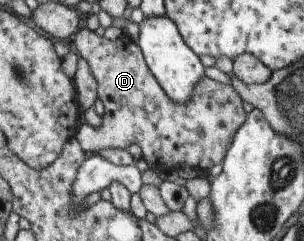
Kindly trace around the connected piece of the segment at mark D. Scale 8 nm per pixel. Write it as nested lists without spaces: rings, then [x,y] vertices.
[[[82,26],[77,33],[74,33],[72,42],[75,44],[77,54],[89,63],[91,75],[97,81],[97,97],[105,107],[99,127],[87,123],[77,128],[75,136],[87,155],[97,154],[104,149],[127,149],[137,144],[141,147],[142,158],[145,159],[149,169],[154,173],[165,174],[177,172],[181,164],[207,174],[211,167],[223,163],[235,133],[247,119],[243,100],[232,85],[205,76],[195,85],[193,95],[187,103],[173,103],[159,85],[159,81],[155,79],[155,75],[151,73],[138,43],[134,43],[125,33],[119,39],[111,41],[89,30],[89,27]]]

